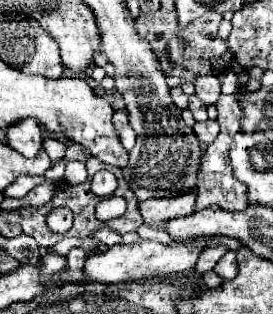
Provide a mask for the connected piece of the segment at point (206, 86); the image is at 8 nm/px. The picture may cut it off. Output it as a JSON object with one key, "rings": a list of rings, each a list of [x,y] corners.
{"rings":[[[198,76],[194,78],[196,94],[204,104],[216,104],[220,96],[220,82],[216,76]]]}

